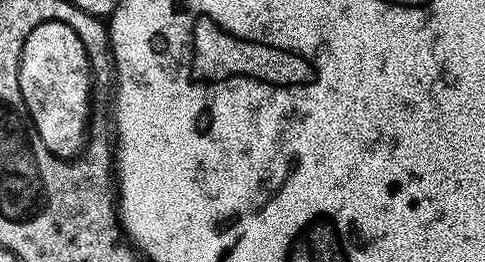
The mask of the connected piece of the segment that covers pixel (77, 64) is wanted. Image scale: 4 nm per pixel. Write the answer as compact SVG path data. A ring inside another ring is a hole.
M47 21L33 27L25 38L19 61L21 99L29 111L29 122L56 159L72 159L81 154L91 118L89 99L89 55L72 23Z

